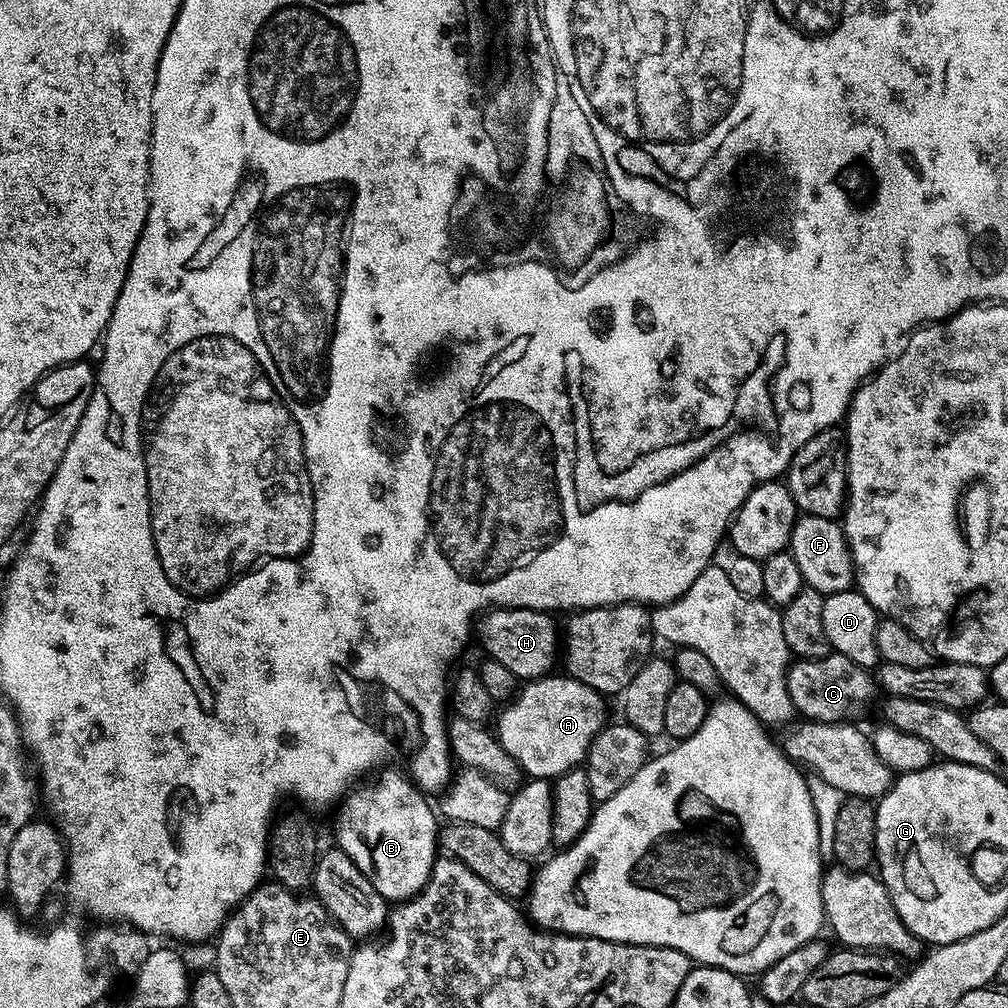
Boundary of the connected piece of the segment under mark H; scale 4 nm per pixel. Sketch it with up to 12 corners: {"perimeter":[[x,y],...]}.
{"perimeter":[[493,607],[475,621],[487,655],[517,681],[557,667],[547,611]]}

